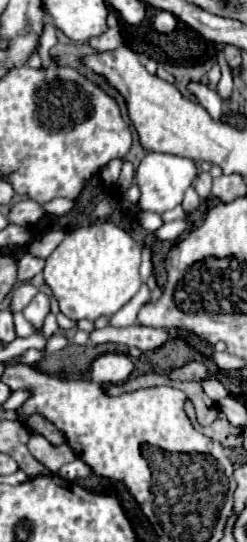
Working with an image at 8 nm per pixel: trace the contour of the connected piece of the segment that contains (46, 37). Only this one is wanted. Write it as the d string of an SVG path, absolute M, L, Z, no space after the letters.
M46 20L46 26L44 26L44 32L42 32L42 38L40 38L40 58L42 58L42 68L48 68L50 66L50 58L48 58L48 50L56 44L56 28L50 24L50 20Z

